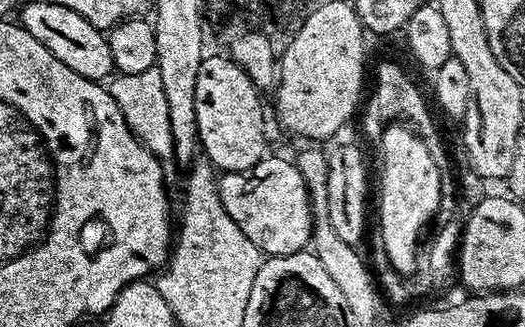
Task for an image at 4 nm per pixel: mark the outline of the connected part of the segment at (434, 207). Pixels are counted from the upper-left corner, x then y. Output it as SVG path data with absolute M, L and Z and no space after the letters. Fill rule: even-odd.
M391 124L383 131L383 175L379 178L379 218L385 251L389 264L396 273L404 276L414 275L415 265L419 262L419 237L434 214L440 213L439 193L441 171L433 164L429 148L423 139L407 124Z

